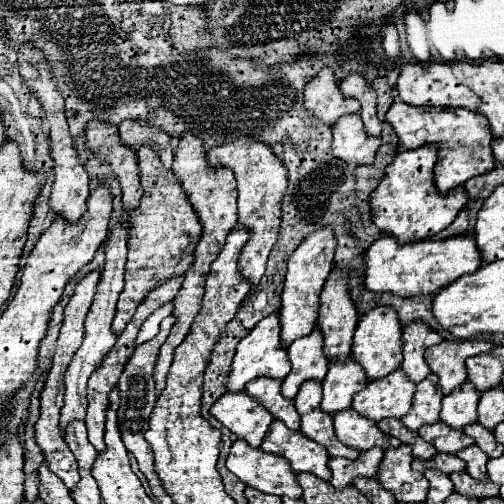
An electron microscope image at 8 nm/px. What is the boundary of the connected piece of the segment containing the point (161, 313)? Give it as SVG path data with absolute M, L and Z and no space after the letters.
M168 301L168 303L162 305L160 309L156 309L156 311L142 323L140 333L138 333L136 341L134 341L134 347L142 345L142 343L146 343L146 341L150 341L150 339L154 339L156 333L160 331L160 321L162 321L164 317L168 317L168 315L172 313L172 309L174 309L174 303L172 303L172 301Z

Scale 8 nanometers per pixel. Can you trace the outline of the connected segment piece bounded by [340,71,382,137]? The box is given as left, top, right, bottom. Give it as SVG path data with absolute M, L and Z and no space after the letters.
M352 71L346 79L342 79L340 89L346 97L354 97L362 103L360 115L364 121L364 129L366 129L366 133L378 137L382 131L382 123L376 117L376 91L374 91L374 87L364 79L364 75Z

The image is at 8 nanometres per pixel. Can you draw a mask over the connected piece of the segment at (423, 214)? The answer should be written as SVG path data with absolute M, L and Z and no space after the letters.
M424 145L410 151L400 151L394 157L394 161L386 167L384 179L370 197L374 225L382 233L398 237L402 245L428 239L440 233L456 219L460 209L468 203L468 193L462 187L456 187L448 193L438 193L434 185L436 159L438 159L436 145Z

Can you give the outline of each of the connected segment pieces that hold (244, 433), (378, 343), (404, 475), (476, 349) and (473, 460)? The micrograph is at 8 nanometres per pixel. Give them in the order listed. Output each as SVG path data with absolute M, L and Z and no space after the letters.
M246 391L224 393L210 409L210 413L232 433L246 439L252 447L260 447L274 417L266 407L256 403Z
M374 307L368 313L364 313L358 321L356 333L354 333L354 345L352 345L352 357L364 367L368 379L380 379L402 363L402 325L398 319L398 313L394 307Z
M412 445L390 447L382 461L378 479L384 489L392 491L396 501L400 503L420 503L426 499L428 493L428 479L424 473L416 473L410 467L412 463Z
M442 341L438 345L432 345L426 349L426 361L432 369L432 373L436 373L440 377L440 387L442 393L448 395L452 393L452 389L456 389L458 385L462 385L468 375L466 375L466 359L472 355L480 355L484 351L490 351L494 345L488 341Z
M470 445L470 447L466 447L466 449L460 449L458 457L466 461L466 471L470 473L472 479L484 481L484 479L488 477L488 475L486 475L486 461L488 461L488 457L484 455L484 451L482 451L480 447Z

